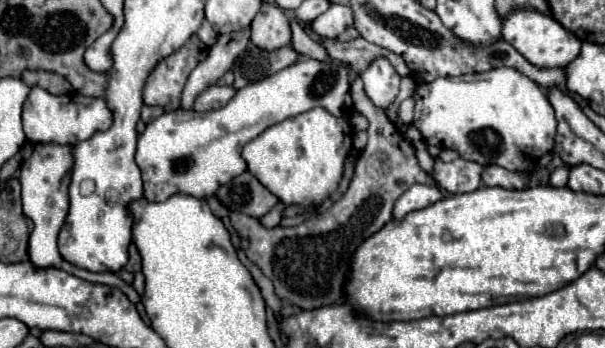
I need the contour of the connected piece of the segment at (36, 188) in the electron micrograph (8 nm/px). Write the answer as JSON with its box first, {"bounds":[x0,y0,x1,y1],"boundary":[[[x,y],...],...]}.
{"bounds":[20,143,140,303],"boundary":[[[36,143],[34,145],[34,153],[30,159],[26,159],[20,167],[20,183],[22,183],[22,205],[24,205],[24,215],[32,219],[34,229],[30,235],[30,245],[28,245],[28,253],[30,253],[30,261],[34,263],[34,267],[58,267],[70,275],[76,275],[80,279],[86,281],[94,281],[94,283],[102,283],[108,287],[116,287],[118,291],[122,291],[130,301],[138,303],[140,295],[132,289],[132,285],[126,285],[118,275],[114,273],[92,273],[86,269],[80,269],[72,263],[68,263],[56,245],[58,239],[58,231],[64,225],[66,213],[68,213],[68,185],[70,185],[70,177],[72,177],[72,167],[74,167],[74,145],[58,145],[58,143]]]}

